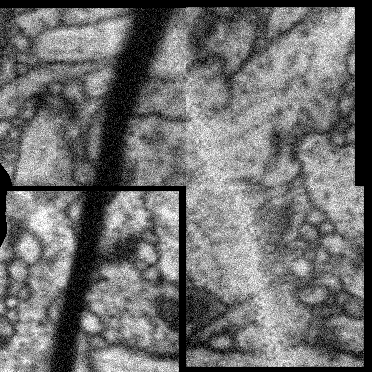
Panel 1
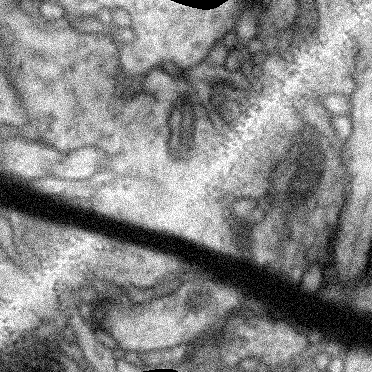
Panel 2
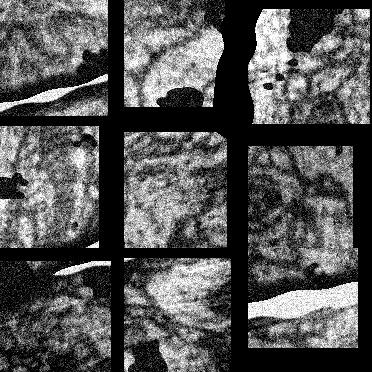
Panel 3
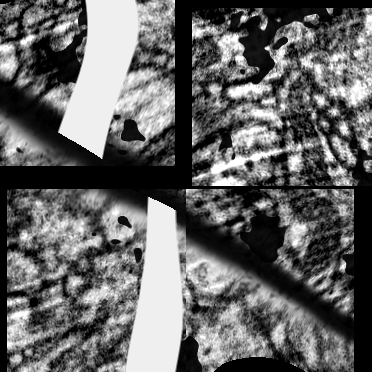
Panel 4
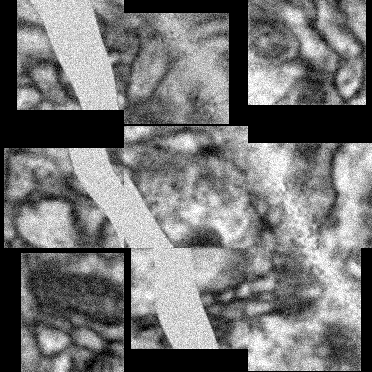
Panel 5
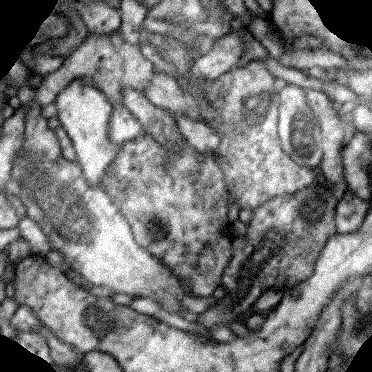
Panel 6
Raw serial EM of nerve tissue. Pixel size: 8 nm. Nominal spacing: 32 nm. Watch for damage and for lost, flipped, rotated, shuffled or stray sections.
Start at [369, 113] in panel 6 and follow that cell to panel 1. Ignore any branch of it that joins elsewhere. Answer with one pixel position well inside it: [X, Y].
[302, 268]

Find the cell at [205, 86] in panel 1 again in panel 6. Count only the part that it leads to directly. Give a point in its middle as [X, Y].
[165, 92]

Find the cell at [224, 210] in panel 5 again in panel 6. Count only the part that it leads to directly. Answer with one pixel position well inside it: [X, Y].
[180, 217]

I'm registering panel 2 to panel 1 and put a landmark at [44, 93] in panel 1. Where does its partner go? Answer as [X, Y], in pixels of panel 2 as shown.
[90, 321]

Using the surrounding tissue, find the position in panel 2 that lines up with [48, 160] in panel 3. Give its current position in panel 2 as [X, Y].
[311, 184]

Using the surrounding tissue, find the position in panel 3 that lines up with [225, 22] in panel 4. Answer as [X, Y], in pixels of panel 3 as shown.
[103, 365]

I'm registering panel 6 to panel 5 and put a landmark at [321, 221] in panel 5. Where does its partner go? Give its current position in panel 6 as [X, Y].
[289, 287]

